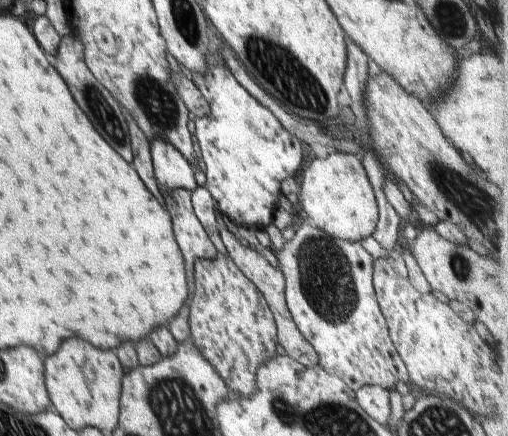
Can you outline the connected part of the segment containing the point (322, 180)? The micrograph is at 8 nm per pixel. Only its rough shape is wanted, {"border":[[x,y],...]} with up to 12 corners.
{"border":[[325,151],[299,207],[333,238],[373,236],[379,209],[362,159]]}

